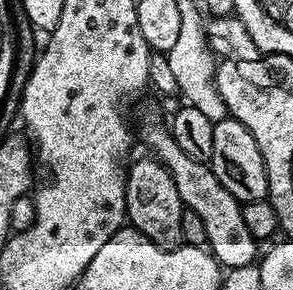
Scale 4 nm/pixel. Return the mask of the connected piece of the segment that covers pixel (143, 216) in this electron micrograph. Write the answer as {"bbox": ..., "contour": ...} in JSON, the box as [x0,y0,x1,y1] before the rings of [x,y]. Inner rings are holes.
{"bbox":[126,158,184,248],"contour":[[[157,158],[150,160],[135,159],[129,165],[126,173],[126,219],[140,234],[144,234],[156,246],[161,248],[176,248],[183,243],[182,239],[182,214],[184,205],[180,198],[180,190],[176,190],[176,182],[172,174]]]}

